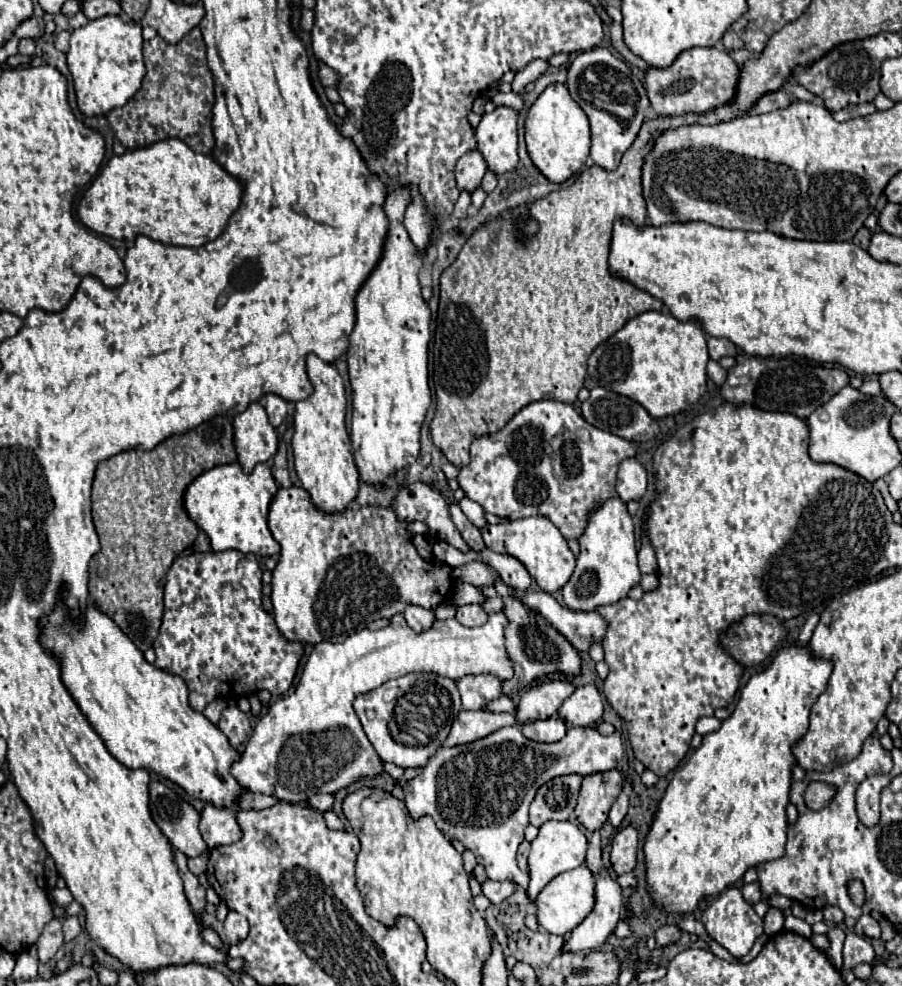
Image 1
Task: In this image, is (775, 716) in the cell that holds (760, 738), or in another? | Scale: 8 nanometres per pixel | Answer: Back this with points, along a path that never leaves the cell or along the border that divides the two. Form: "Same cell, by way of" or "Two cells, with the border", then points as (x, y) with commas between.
Same cell, by way of (766, 726)

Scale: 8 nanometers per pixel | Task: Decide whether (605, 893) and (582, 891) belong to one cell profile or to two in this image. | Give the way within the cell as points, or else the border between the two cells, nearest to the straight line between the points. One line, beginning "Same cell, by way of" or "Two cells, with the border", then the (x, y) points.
Two cells, with the border (565, 937), (567, 934), (571, 934), (574, 927), (577, 927), (586, 919), (592, 907), (594, 907), (597, 876)

